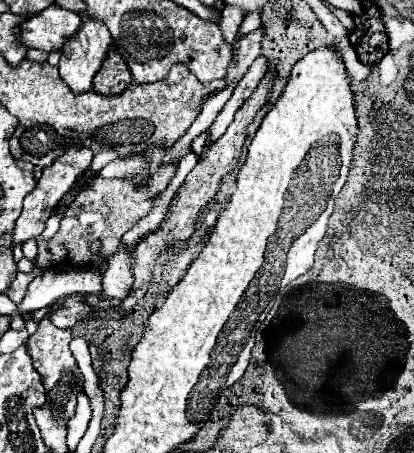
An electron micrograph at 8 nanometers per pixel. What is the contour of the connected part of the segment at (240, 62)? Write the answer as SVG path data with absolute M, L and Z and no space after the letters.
M257 28L255 32L247 34L245 38L241 38L239 42L239 52L237 56L233 56L233 62L229 64L229 72L227 72L227 82L239 80L243 78L243 74L247 72L247 68L253 64L253 60L261 54L261 40L263 40L263 28Z

